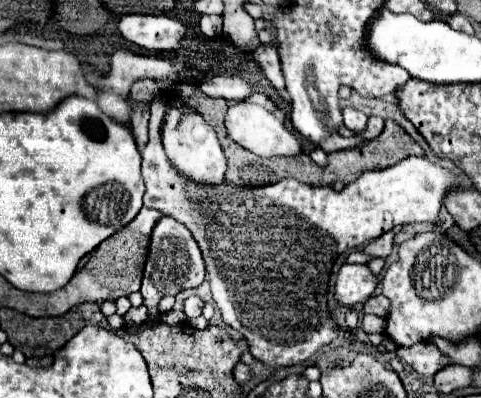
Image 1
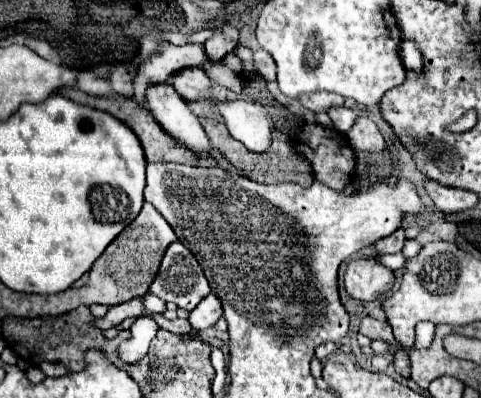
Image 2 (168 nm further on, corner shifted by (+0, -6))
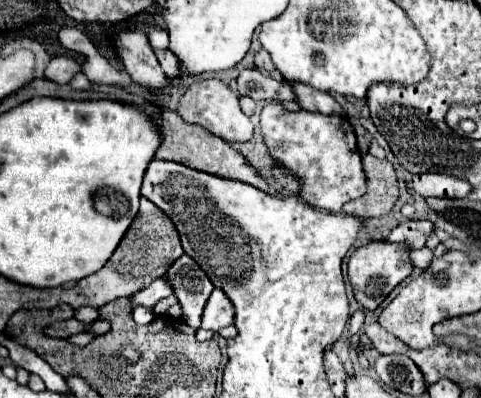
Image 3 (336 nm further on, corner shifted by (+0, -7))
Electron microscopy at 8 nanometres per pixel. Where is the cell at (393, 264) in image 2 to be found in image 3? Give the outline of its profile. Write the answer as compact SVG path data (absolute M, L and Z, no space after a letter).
M424 247L424 249L418 249L418 251L410 253L410 263L416 265L416 269L426 269L430 265L432 257L434 257L432 251L428 247Z

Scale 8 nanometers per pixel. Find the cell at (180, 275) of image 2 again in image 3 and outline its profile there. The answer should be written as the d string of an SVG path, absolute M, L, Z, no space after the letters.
M186 253L176 259L170 269L164 275L174 289L174 295L178 297L178 303L182 307L182 319L198 329L200 327L200 315L208 301L208 295L212 293L212 283L208 275L200 269L200 265L190 259Z

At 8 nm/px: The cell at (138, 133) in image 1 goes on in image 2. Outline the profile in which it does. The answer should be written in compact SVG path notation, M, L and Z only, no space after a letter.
M184 44L184 46L162 46L160 54L154 54L148 62L144 62L134 78L134 98L146 104L144 90L148 84L166 80L172 70L180 70L186 66L200 66L206 60L202 44Z

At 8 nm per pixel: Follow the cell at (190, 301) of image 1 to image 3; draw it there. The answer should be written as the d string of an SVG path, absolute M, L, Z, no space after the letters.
M214 289L202 313L202 329L218 331L232 323L234 323L234 311L230 299L220 289Z

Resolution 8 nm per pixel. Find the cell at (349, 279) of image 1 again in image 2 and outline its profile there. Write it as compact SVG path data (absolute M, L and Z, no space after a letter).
M358 258L348 264L344 284L352 298L370 302L394 286L394 272L380 264L376 258Z

